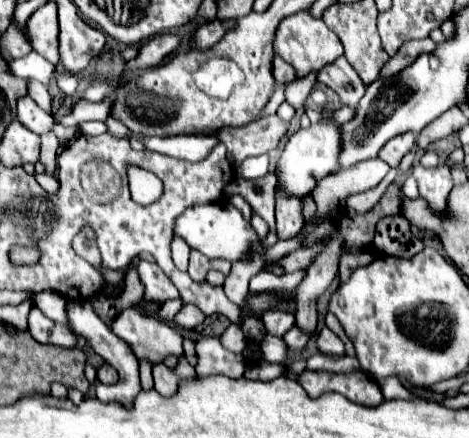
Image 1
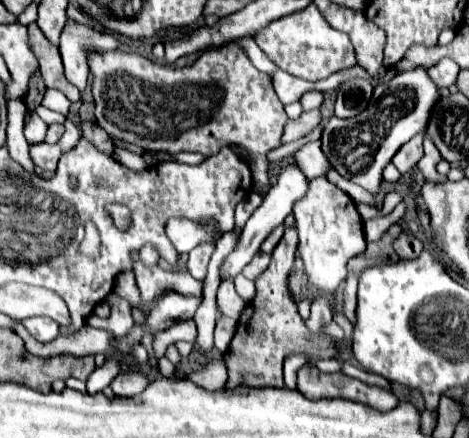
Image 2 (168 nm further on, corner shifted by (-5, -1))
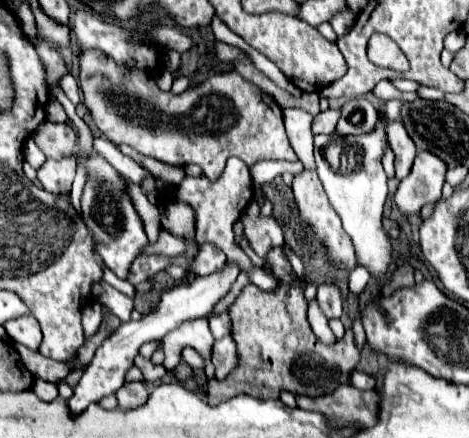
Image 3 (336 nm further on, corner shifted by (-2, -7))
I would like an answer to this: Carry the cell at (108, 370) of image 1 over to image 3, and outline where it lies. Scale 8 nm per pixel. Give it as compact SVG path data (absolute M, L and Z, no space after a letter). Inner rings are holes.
M128 382L116 392L116 398L118 398L118 406L128 410L144 404L144 400L148 398L148 392L142 382Z

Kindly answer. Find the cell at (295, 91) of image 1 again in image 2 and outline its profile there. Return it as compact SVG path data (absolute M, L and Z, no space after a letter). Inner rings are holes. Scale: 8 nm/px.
M307 92L301 96L301 104L303 104L303 110L313 110L313 108L319 108L323 104L323 94L321 92Z

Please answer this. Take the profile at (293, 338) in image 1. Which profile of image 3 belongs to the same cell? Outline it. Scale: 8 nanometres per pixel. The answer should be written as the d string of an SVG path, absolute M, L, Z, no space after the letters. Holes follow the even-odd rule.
M328 284L320 286L316 300L328 320L342 316L342 298L340 298L340 290L336 286L328 286Z

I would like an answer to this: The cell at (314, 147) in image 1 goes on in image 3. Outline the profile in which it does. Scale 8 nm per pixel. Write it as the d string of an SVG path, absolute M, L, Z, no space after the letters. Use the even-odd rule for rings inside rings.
M226 262L224 268L220 268L220 272L200 276L192 284L182 284L182 286L174 286L174 288L166 290L160 296L156 310L142 316L142 320L138 320L138 322L130 320L130 322L122 324L112 336L108 336L102 342L102 346L96 350L92 362L88 364L84 376L80 378L78 386L74 388L74 396L68 400L68 406L72 408L72 412L82 412L84 408L88 408L90 402L100 402L100 398L104 398L108 394L116 394L116 390L124 384L126 372L134 366L134 358L142 344L154 342L154 340L160 342L170 330L176 330L182 322L208 316L212 312L214 304L228 294L228 290L232 288L232 284L236 282L240 272L242 270L238 264Z

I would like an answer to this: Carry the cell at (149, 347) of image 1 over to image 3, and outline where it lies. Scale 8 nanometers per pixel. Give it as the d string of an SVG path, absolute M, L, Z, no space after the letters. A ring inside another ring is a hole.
M184 348L184 350L182 350L182 358L184 358L184 362L186 362L188 366L192 366L192 368L204 368L204 360L202 360L200 354L198 354L196 350L192 350L192 348Z

